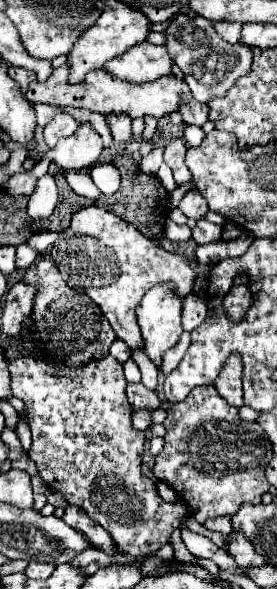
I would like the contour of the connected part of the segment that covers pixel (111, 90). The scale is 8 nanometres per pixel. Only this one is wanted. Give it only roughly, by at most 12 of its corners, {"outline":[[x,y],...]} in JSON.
{"outline":[[68,63],[30,83],[34,103],[130,119],[192,99],[176,77],[136,85],[104,73],[68,83]]}

